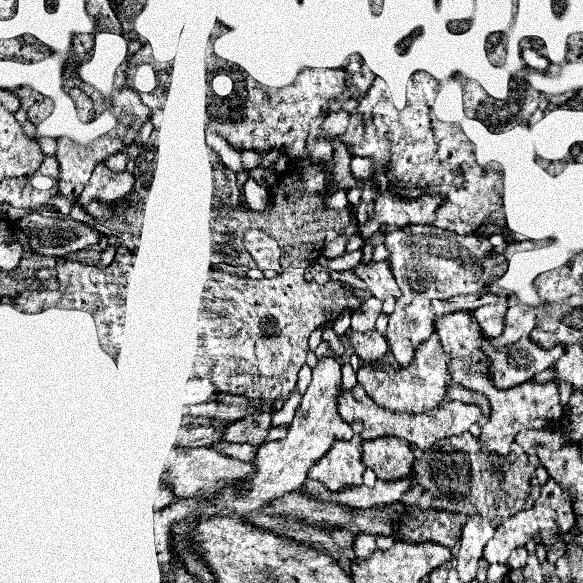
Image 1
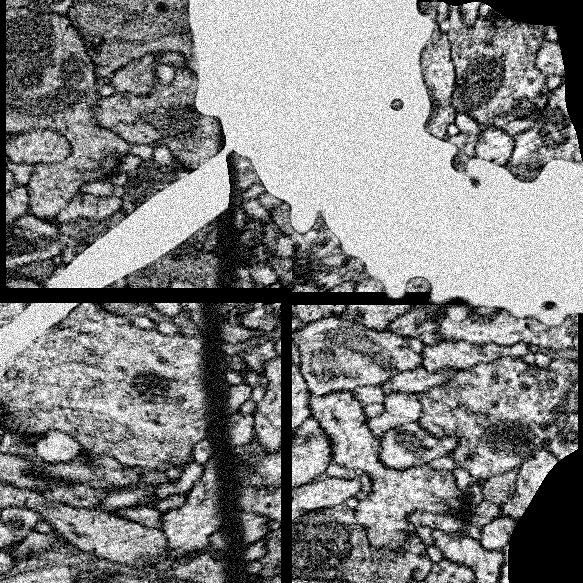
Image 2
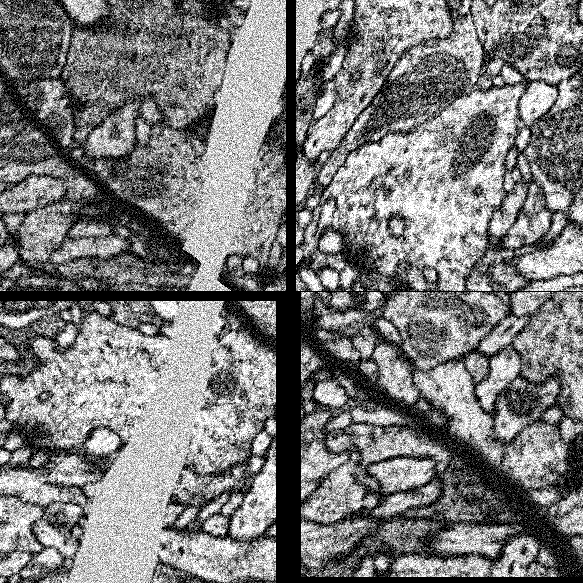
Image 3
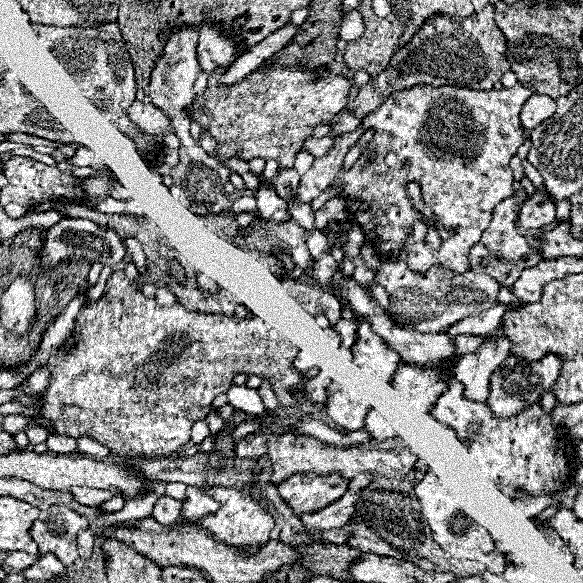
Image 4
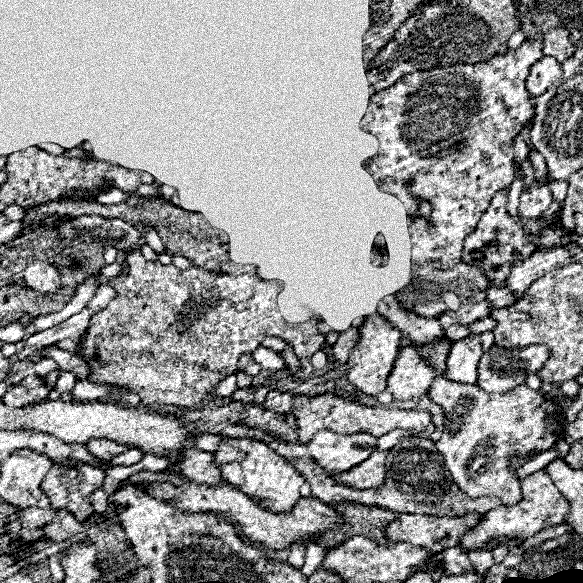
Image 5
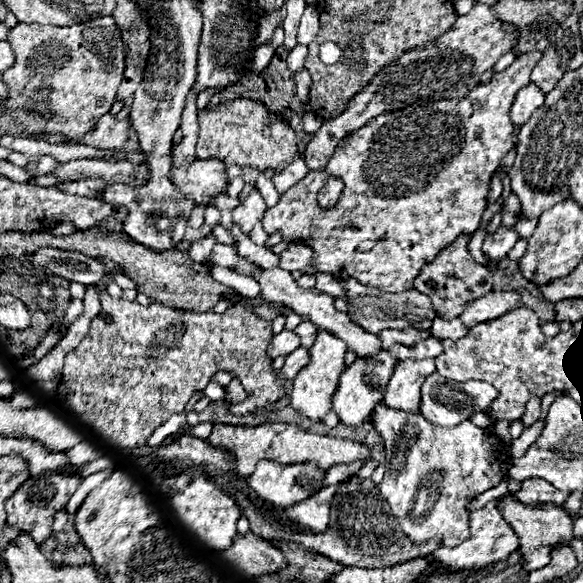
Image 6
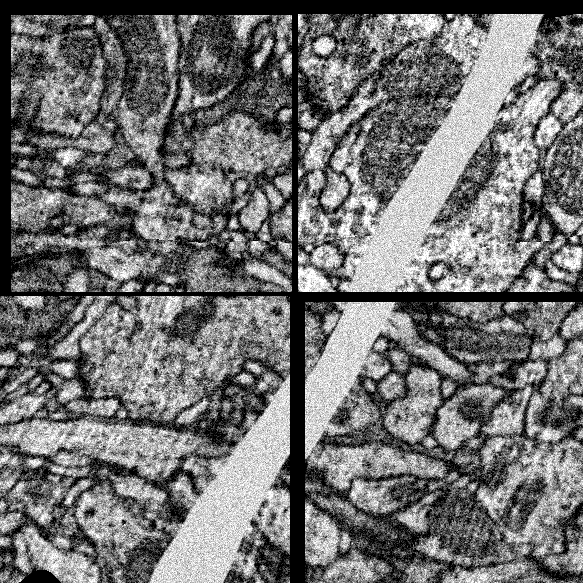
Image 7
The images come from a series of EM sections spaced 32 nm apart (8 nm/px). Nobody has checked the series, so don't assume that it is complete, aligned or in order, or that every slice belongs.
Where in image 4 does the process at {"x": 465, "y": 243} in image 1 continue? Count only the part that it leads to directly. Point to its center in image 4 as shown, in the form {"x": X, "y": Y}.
{"x": 432, "y": 301}

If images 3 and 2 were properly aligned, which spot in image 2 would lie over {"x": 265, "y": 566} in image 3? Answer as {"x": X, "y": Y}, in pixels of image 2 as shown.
{"x": 201, "y": 573}

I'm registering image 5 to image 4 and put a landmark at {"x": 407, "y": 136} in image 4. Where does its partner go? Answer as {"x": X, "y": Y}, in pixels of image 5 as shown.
{"x": 395, "y": 133}

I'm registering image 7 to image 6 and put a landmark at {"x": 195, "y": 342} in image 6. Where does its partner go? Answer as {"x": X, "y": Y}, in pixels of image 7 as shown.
{"x": 224, "y": 325}

